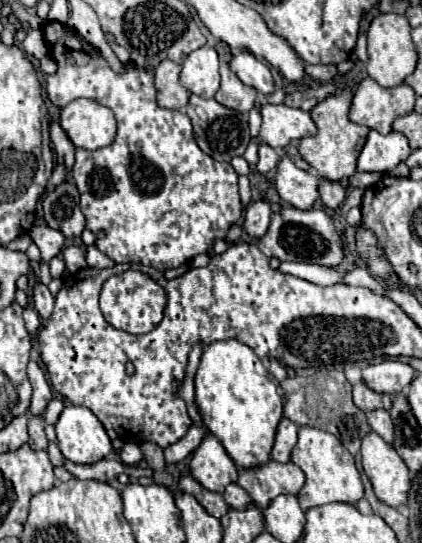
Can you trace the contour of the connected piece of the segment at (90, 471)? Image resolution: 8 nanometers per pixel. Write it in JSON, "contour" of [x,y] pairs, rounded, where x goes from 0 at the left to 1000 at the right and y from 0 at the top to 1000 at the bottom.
{"contour":[[[242,845],[237,853],[227,856],[180,856],[171,849],[156,849],[152,860],[175,871],[185,882],[227,882],[227,886],[265,886],[289,871],[303,871],[306,877],[332,880],[336,877],[360,878],[363,867],[355,862],[336,864],[318,858],[308,860],[294,856],[282,849],[261,849],[261,845]]]}

